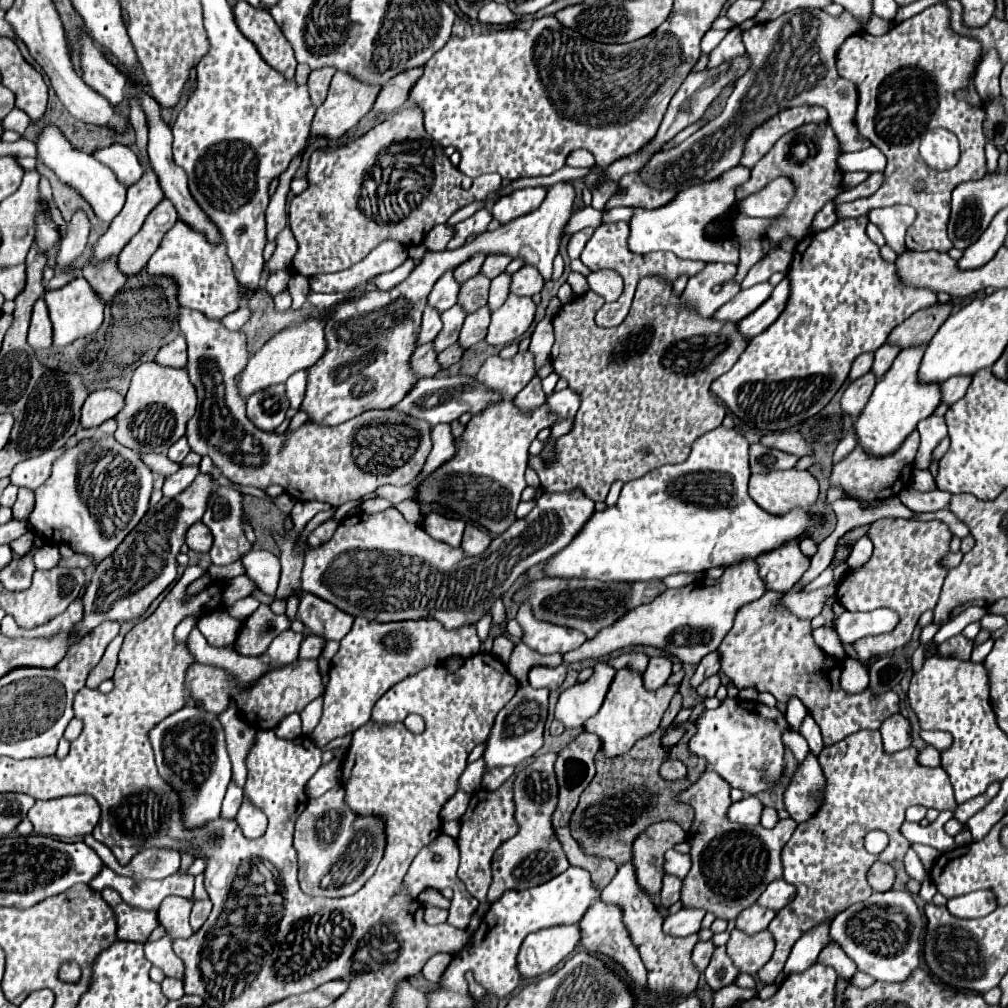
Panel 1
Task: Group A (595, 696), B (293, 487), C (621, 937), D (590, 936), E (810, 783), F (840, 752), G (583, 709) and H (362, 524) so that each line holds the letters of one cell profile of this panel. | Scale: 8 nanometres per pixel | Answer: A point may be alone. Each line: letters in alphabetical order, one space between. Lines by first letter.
A G
B
C D
E
F
H

